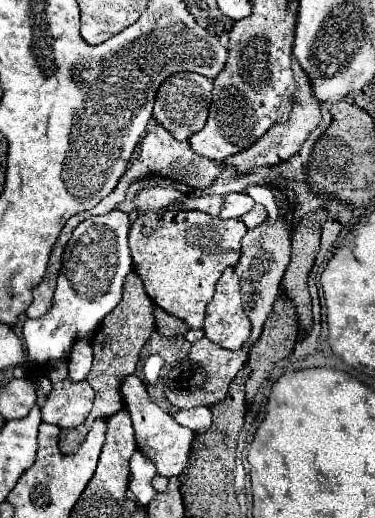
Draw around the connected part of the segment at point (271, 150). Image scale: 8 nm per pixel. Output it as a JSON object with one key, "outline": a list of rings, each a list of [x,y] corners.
{"outline":[[[292,55],[292,69],[294,69],[294,79],[296,79],[296,101],[292,105],[292,111],[290,111],[290,117],[288,121],[284,123],[274,123],[266,135],[262,135],[256,143],[252,143],[248,149],[244,149],[242,153],[238,155],[230,155],[224,165],[226,167],[234,167],[238,169],[240,173],[248,173],[250,169],[254,167],[274,167],[274,165],[280,165],[282,161],[288,161],[292,155],[298,153],[298,149],[302,147],[302,143],[306,141],[306,137],[318,127],[318,123],[322,121],[322,113],[320,113],[320,101],[314,97],[312,93],[312,85],[310,85],[310,79],[308,75],[304,73],[304,69],[296,63],[296,57]]]}

